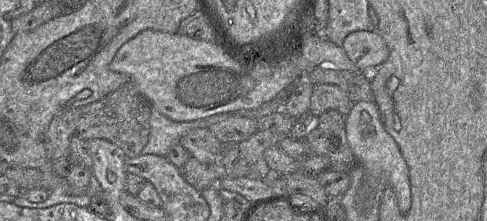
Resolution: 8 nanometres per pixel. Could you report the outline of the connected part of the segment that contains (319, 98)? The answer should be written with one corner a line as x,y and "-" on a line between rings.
316,84
313,86
310,111
318,116
329,110
337,110
347,115
353,104
347,94
337,85

